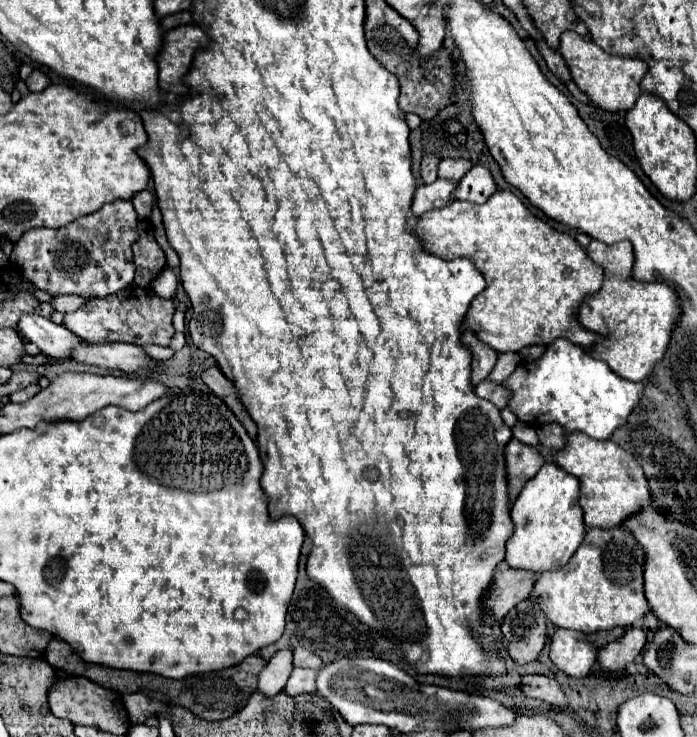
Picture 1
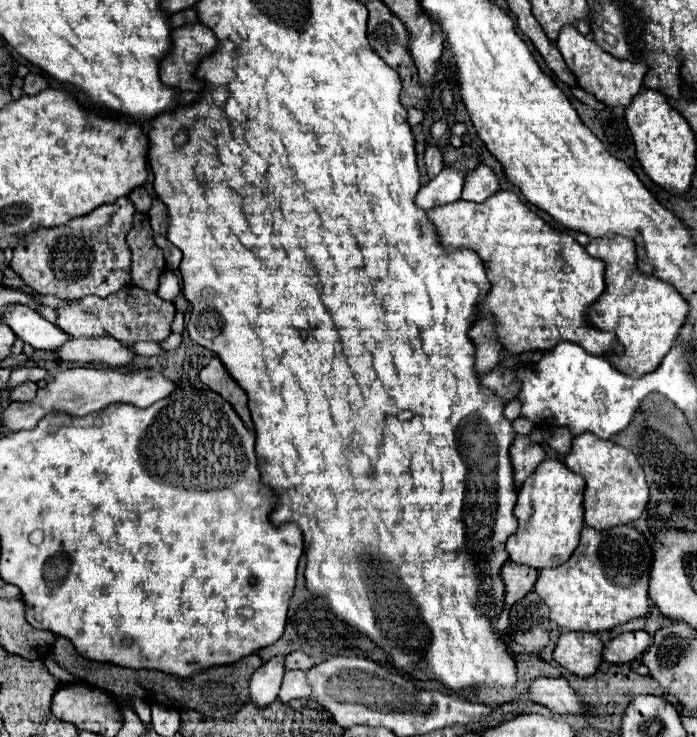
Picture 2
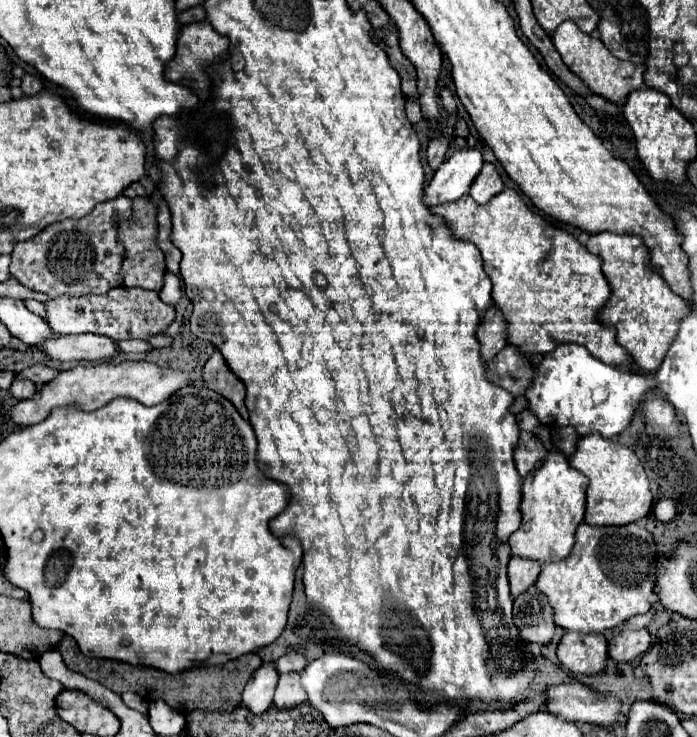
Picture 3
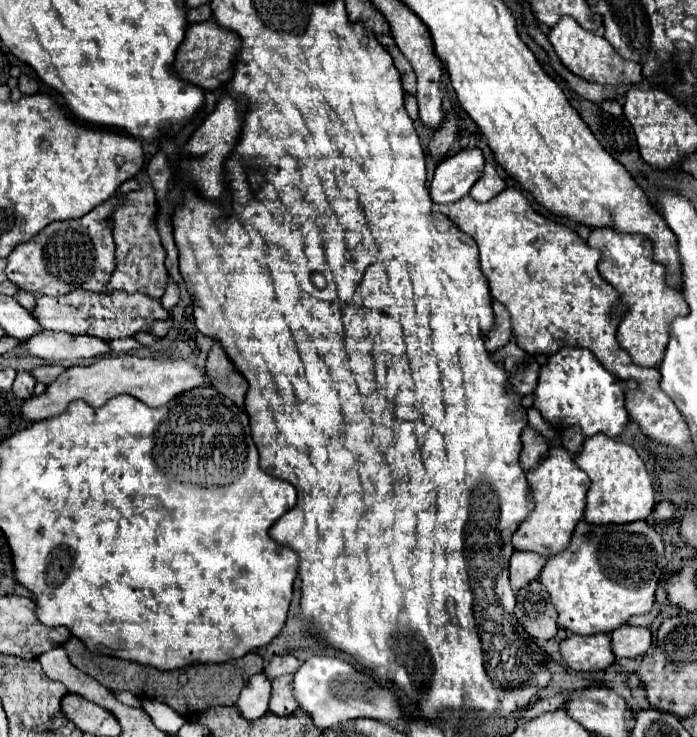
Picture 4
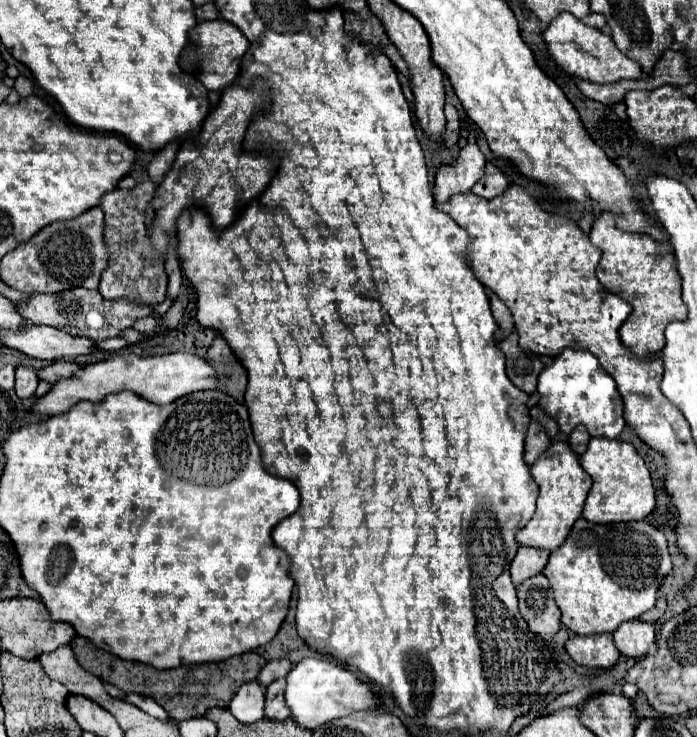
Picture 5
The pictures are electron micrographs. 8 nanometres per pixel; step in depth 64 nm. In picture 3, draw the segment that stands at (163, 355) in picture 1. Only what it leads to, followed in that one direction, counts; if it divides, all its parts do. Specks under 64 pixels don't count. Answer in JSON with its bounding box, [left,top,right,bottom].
[118,340,152,352]

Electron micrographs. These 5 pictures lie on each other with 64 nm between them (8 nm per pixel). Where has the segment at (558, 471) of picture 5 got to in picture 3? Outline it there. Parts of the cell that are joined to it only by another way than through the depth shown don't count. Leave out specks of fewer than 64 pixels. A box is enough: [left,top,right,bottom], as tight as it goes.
[508,452,588,562]

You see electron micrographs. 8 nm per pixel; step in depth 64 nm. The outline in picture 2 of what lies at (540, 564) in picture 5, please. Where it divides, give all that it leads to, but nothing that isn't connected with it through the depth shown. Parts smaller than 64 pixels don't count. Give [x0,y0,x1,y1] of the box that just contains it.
[500,562,538,608]

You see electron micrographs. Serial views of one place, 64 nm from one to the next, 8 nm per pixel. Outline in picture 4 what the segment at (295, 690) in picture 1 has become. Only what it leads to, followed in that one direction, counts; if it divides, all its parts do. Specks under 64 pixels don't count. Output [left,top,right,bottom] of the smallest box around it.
[270,674,298,716]

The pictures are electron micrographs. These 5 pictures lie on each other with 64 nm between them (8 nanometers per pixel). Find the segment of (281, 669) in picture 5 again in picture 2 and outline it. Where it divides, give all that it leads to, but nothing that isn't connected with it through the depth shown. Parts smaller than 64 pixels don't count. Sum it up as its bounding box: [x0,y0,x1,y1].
[286,650,316,670]

